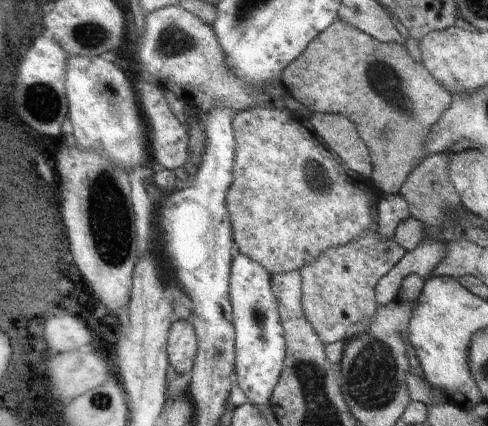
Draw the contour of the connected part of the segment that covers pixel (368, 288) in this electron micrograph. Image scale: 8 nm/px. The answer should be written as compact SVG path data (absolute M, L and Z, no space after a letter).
M374 208L374 224L369 232L358 236L348 244L332 246L324 254L302 266L299 274L302 280L300 304L306 322L312 326L322 344L345 342L346 330L350 325L371 318L376 313L376 284L406 255L404 248L393 238L383 241L378 232L378 212Z

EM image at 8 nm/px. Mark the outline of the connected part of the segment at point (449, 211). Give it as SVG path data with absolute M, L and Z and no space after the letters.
M444 151L427 156L420 165L416 166L400 189L400 195L408 203L410 214L416 220L420 220L427 228L434 226L440 230L440 226L450 220L454 210L460 208L460 194L454 190L452 182L448 180L448 156Z

